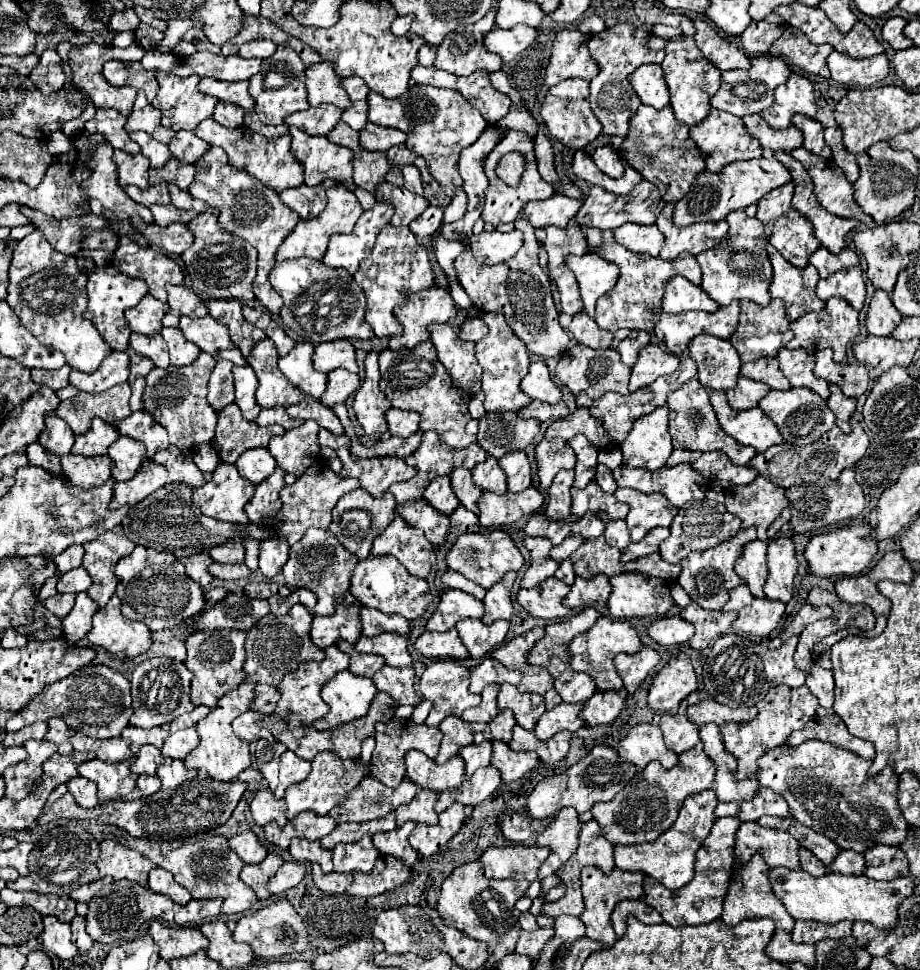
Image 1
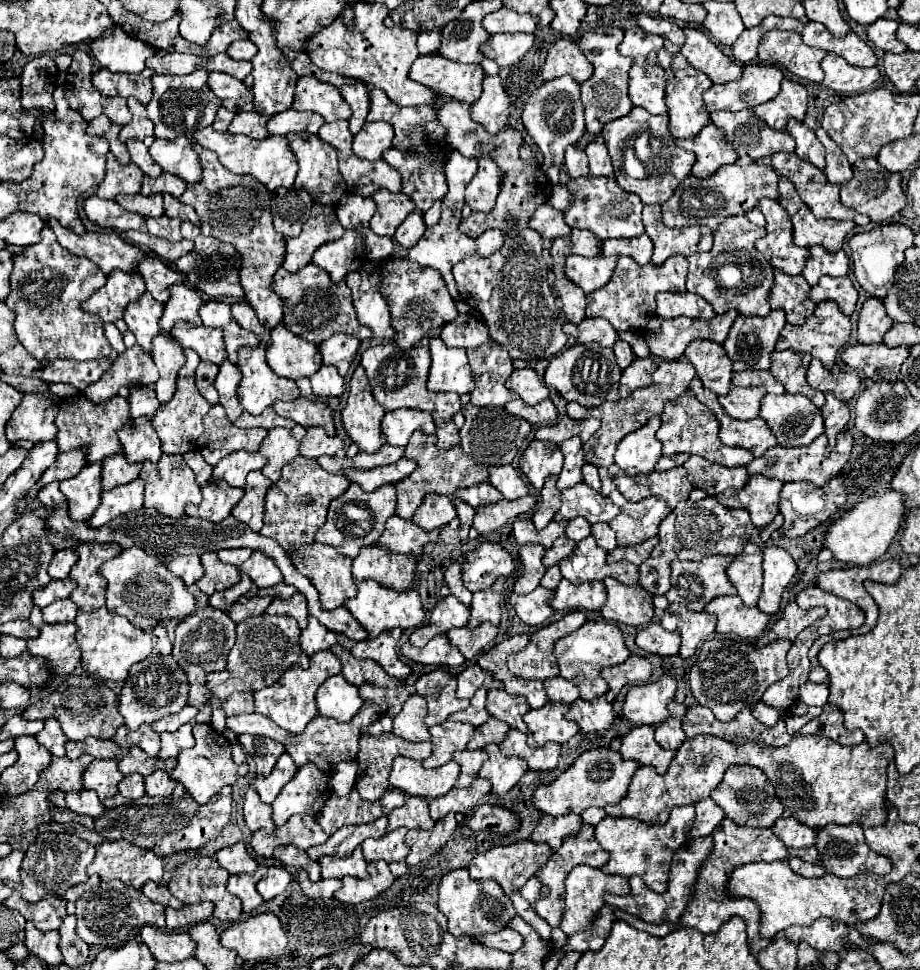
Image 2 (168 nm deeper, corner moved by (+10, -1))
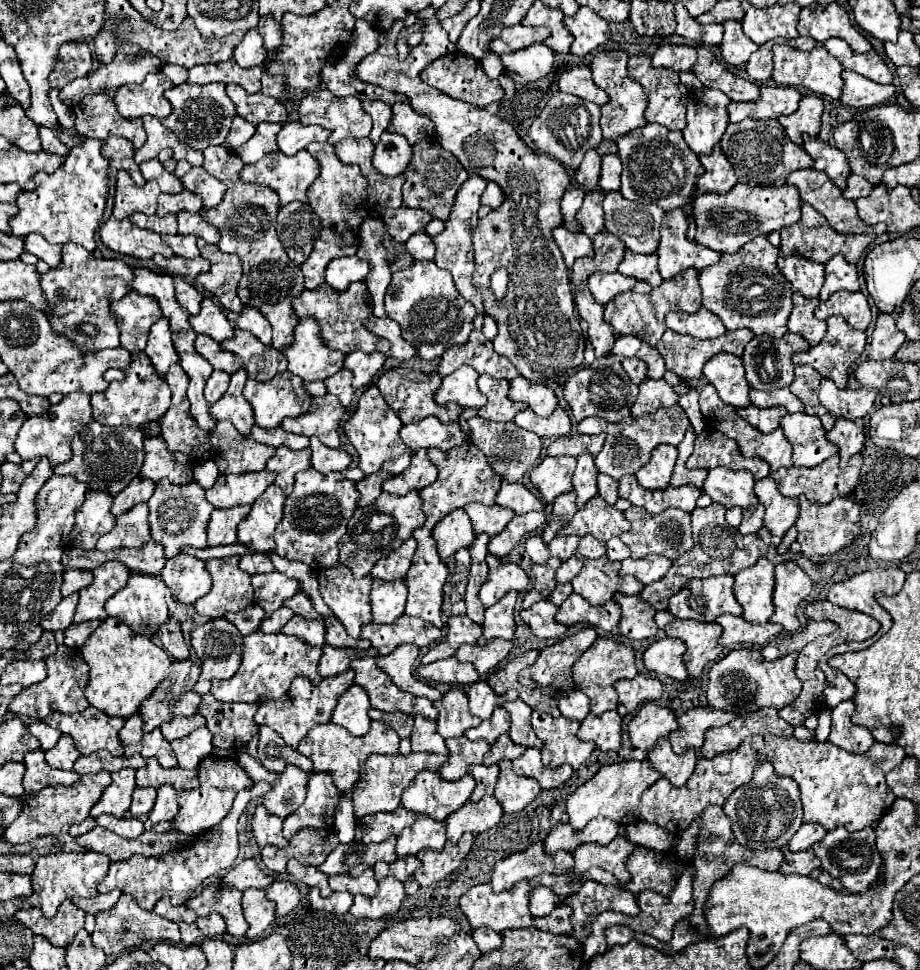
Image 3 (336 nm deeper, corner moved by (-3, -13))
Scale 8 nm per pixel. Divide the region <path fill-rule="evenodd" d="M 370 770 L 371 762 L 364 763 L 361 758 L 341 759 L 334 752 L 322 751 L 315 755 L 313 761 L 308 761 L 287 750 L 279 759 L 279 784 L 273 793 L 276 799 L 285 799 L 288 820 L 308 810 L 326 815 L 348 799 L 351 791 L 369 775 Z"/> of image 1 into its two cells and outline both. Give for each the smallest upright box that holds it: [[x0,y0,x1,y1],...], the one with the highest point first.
[[273,750,311,799],[284,751,371,820]]

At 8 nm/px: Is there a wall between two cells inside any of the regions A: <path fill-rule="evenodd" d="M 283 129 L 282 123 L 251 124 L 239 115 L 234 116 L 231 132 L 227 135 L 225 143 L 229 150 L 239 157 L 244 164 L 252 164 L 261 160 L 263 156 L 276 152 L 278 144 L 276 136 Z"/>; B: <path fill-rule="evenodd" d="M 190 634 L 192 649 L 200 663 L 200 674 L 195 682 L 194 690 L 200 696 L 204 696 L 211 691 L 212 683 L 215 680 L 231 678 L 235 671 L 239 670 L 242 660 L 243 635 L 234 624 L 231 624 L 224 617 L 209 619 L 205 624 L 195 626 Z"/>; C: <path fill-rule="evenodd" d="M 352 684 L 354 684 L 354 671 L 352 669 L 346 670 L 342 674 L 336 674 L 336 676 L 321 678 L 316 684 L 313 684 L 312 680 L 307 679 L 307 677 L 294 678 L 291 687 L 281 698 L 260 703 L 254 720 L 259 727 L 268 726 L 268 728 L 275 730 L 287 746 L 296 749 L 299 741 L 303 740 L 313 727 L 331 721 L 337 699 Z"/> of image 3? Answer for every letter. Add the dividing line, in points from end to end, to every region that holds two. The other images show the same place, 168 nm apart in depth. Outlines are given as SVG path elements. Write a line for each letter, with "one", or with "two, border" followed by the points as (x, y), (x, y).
A: two, border (256, 125), (254, 132), (234, 151)
B: one
C: one

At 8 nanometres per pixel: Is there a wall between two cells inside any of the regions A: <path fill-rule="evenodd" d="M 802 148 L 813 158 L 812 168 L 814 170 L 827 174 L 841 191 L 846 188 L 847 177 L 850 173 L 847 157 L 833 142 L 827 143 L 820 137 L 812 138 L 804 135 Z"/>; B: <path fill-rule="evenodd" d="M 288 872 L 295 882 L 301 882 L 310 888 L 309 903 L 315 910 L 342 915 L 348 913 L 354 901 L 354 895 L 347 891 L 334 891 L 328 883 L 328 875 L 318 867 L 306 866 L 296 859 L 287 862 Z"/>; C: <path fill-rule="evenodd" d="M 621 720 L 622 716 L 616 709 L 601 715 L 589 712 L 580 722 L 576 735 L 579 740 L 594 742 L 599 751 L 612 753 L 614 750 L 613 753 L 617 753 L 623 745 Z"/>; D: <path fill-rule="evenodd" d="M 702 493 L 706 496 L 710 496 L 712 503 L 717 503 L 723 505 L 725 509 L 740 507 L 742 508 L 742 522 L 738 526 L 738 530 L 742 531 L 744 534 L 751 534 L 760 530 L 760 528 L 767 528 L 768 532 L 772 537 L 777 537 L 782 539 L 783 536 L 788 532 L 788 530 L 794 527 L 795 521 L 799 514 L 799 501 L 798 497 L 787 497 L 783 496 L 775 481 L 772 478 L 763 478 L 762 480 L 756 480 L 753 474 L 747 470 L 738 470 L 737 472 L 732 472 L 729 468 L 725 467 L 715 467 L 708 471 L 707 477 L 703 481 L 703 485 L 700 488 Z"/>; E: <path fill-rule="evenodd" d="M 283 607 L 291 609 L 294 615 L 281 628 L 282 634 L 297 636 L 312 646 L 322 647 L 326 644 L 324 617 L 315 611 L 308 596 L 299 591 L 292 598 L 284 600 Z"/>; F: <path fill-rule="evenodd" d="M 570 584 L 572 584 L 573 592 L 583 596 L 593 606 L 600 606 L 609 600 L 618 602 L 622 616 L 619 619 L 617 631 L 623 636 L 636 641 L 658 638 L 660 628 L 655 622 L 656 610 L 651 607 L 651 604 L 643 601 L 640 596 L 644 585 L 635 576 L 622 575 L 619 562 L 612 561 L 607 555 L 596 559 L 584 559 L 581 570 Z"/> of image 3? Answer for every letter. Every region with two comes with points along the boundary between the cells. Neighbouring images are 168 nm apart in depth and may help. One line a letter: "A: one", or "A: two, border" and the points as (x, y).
A: one
B: two, border (310, 889), (314, 886), (323, 896), (329, 895), (333, 890)
C: one
D: two, border (756, 480), (753, 485), (753, 491), (758, 501), (764, 507), (764, 526)
E: two, border (294, 615), (297, 614), (307, 619), (320, 618), (323, 621)
F: two, border (639, 595), (630, 595), (617, 591), (612, 596), (612, 599)

